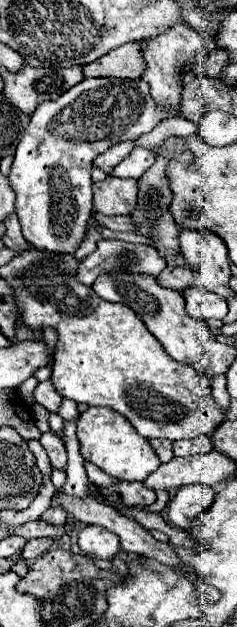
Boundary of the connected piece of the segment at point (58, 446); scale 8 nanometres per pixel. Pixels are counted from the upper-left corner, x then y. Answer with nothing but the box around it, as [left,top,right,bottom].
[40,430,66,468]

